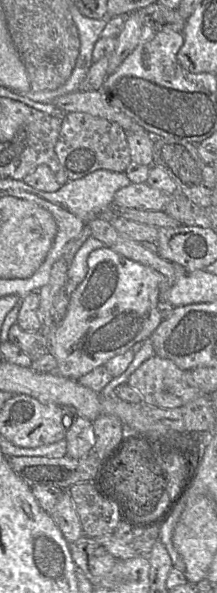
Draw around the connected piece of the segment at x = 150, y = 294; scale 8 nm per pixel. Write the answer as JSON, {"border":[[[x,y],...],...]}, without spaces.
{"border":[[[106,246],[92,251],[87,258],[87,274],[72,293],[65,317],[54,326],[50,335],[48,352],[55,357],[57,367],[49,373],[78,380],[93,369],[104,366],[114,356],[130,350],[135,343],[149,339],[163,320],[158,310],[159,301],[159,273],[154,269]]]}

